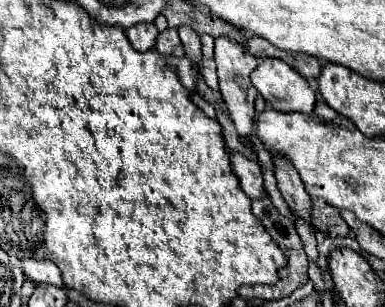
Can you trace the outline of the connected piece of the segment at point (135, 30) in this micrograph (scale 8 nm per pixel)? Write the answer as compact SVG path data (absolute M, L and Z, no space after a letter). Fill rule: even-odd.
M145 23L145 25L133 25L129 29L125 29L125 35L131 43L133 49L137 51L149 51L153 49L155 45L155 39L157 39L157 29L153 23Z

